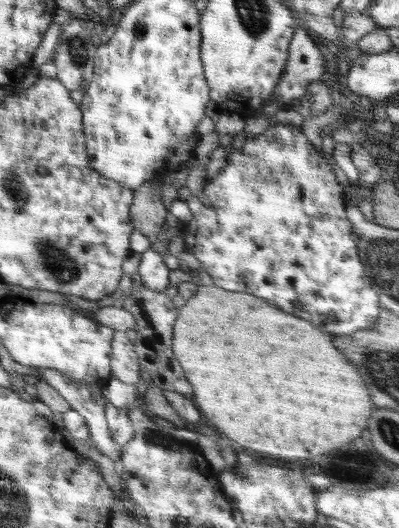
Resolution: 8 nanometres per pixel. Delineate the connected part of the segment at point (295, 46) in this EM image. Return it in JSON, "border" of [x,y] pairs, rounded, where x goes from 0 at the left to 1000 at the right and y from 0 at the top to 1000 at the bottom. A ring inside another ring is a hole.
{"border":[[[747,47],[724,83],[722,110],[702,155],[682,182],[702,184],[707,203],[727,205],[732,189],[762,184],[782,153],[805,152],[812,112],[802,98],[805,78],[777,68],[767,51]]]}

